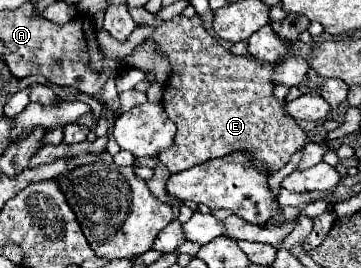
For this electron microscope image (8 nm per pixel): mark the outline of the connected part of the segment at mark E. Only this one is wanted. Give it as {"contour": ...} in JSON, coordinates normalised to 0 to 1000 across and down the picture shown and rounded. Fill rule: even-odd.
{"contour":[[[485,60],[479,75],[435,90],[435,112],[418,134],[424,157],[446,172],[457,209],[474,224],[479,284],[463,306],[457,351],[452,351],[452,403],[474,455],[490,470],[485,522],[457,567],[440,567],[440,597],[468,627],[468,642],[507,642],[518,627],[535,627],[568,597],[612,590],[640,567],[684,560],[706,590],[706,619],[740,627],[745,642],[762,642],[784,627],[801,590],[845,545],[845,493],[817,463],[806,433],[789,433],[789,373],[767,373],[756,358],[762,313],[756,313],[756,254],[762,239],[717,231],[701,209],[651,209],[634,187],[623,187],[596,134],[584,134],[562,75],[551,60],[518,67],[518,60]]]}

